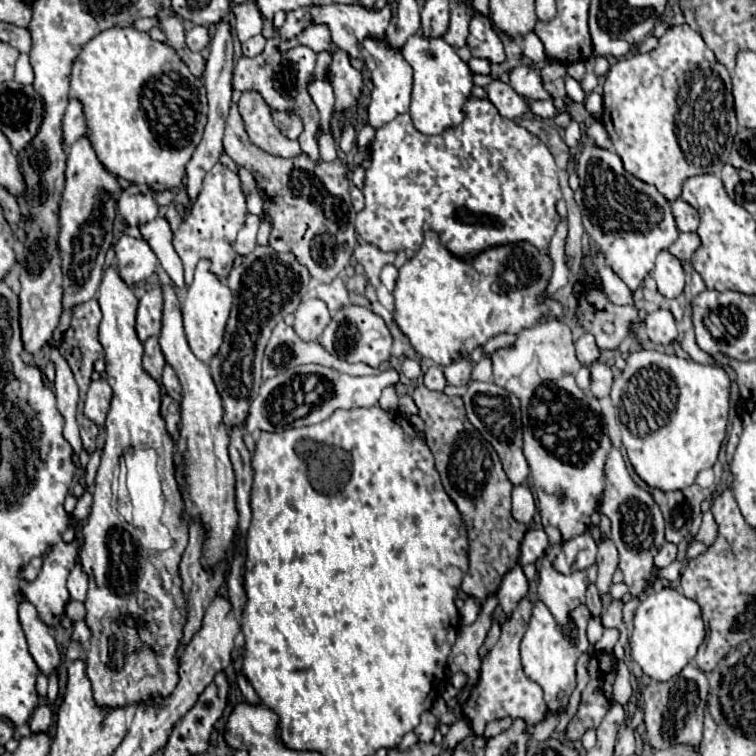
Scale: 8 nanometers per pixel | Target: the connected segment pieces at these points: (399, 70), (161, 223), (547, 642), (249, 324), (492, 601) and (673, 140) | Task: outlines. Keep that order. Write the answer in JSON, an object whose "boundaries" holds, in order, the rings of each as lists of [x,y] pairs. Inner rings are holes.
{"boundaries":[[[[386,2],[382,10],[370,10],[360,4],[330,4],[330,6],[306,6],[298,8],[294,12],[288,12],[286,24],[280,28],[282,38],[294,38],[302,28],[306,28],[312,22],[324,22],[328,24],[332,32],[332,42],[348,52],[352,58],[364,60],[368,70],[372,72],[372,102],[368,106],[368,118],[370,126],[374,130],[382,128],[384,124],[392,122],[396,116],[406,114],[410,108],[410,92],[412,92],[412,72],[406,64],[402,52],[398,48],[392,48],[386,40],[386,28],[392,20],[392,4]]],[[[154,218],[152,222],[140,224],[138,226],[142,236],[146,238],[146,242],[154,248],[162,268],[168,272],[168,276],[172,278],[172,282],[178,286],[180,292],[184,292],[184,272],[182,272],[182,262],[178,258],[178,254],[174,252],[172,246],[172,230],[166,218]]],[[[540,600],[534,602],[532,618],[530,618],[528,630],[522,638],[522,644],[520,644],[520,658],[522,658],[524,674],[542,686],[548,710],[552,714],[564,712],[564,708],[566,708],[566,704],[568,704],[568,700],[576,688],[576,660],[590,648],[586,631],[588,620],[591,618],[592,615],[586,606],[575,608],[572,611],[570,622],[576,628],[576,636],[570,638],[568,632],[564,632],[564,628],[548,612],[548,608]]],[[[256,246],[246,260],[234,268],[226,280],[234,294],[234,306],[226,326],[224,344],[210,362],[212,380],[222,396],[224,404],[224,426],[228,432],[232,428],[244,428],[248,418],[248,408],[262,386],[262,358],[264,348],[270,340],[274,326],[284,320],[286,314],[294,312],[308,292],[310,272],[304,264],[296,260],[292,252],[276,252],[272,246]]],[[[492,594],[482,602],[482,612],[478,620],[470,626],[462,626],[458,640],[448,656],[448,674],[464,670],[470,680],[478,680],[480,672],[480,656],[478,650],[484,644],[484,638],[492,626],[492,614],[498,606],[498,596]]],[[[688,24],[668,28],[666,34],[658,40],[658,48],[652,52],[632,54],[612,64],[606,74],[602,96],[602,124],[606,126],[614,144],[614,152],[620,156],[626,172],[646,184],[656,186],[668,202],[680,198],[682,186],[688,178],[700,174],[720,176],[720,170],[730,160],[732,140],[738,130],[730,74],[706,48],[702,36]]]]}

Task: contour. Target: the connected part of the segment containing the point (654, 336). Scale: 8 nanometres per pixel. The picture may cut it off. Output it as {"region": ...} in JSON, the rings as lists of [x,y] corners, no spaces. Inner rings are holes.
{"region":[[[656,310],[646,316],[646,334],[654,344],[672,344],[678,338],[678,328],[670,310]]]}

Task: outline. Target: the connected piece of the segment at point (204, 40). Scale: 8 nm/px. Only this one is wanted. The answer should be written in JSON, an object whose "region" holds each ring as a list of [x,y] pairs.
{"region":[[[194,26],[192,30],[186,32],[186,44],[192,52],[202,52],[210,42],[208,30],[204,26]]]}

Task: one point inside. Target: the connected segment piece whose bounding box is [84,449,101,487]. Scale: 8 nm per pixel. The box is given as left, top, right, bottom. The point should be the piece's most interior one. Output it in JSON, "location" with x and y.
{"location":[91,469]}

